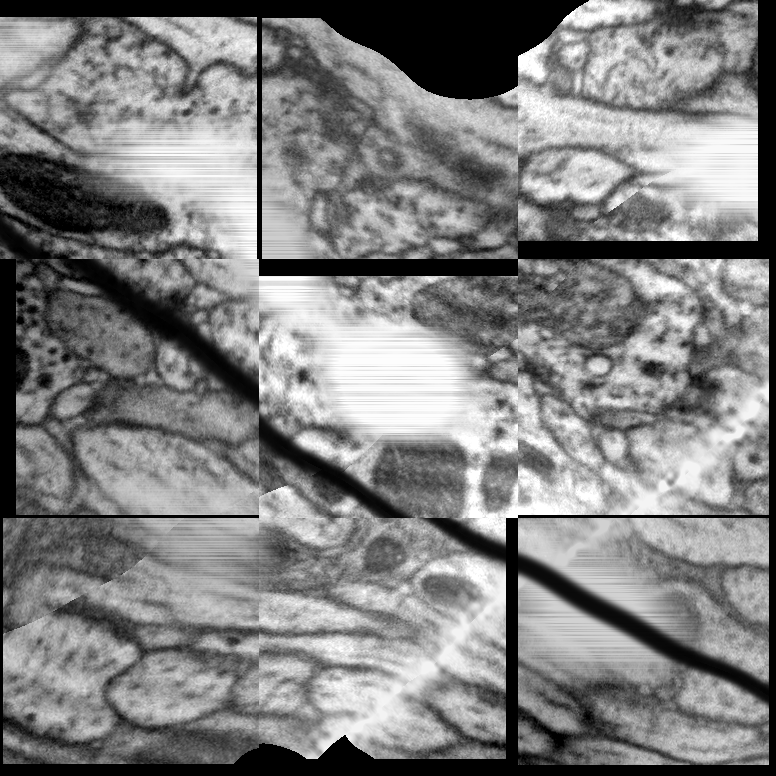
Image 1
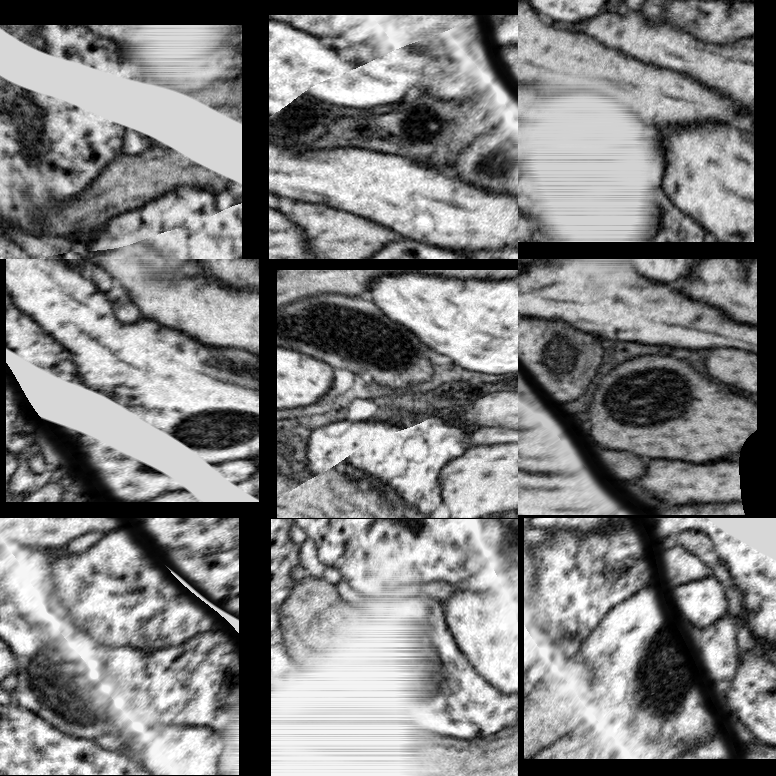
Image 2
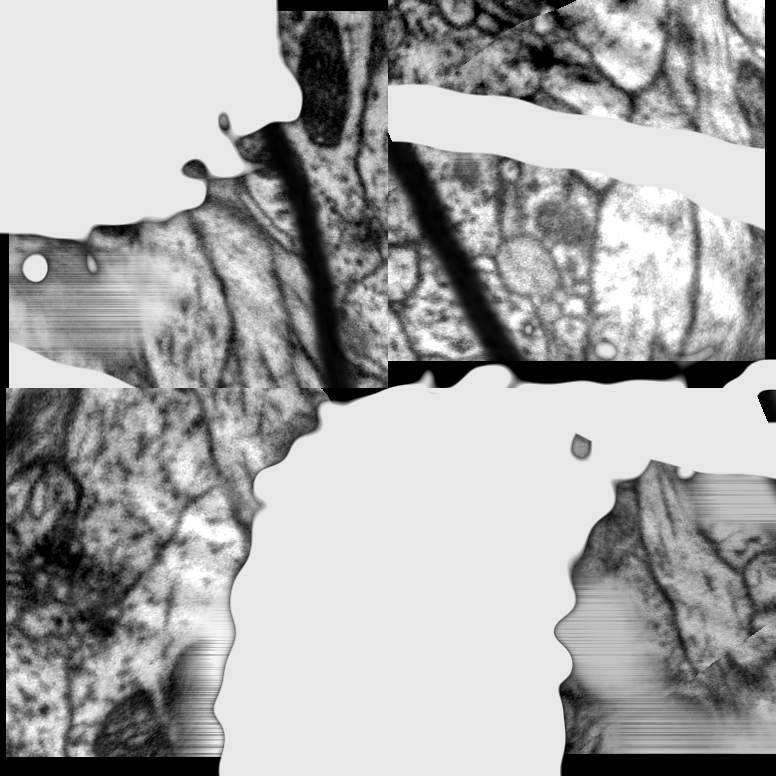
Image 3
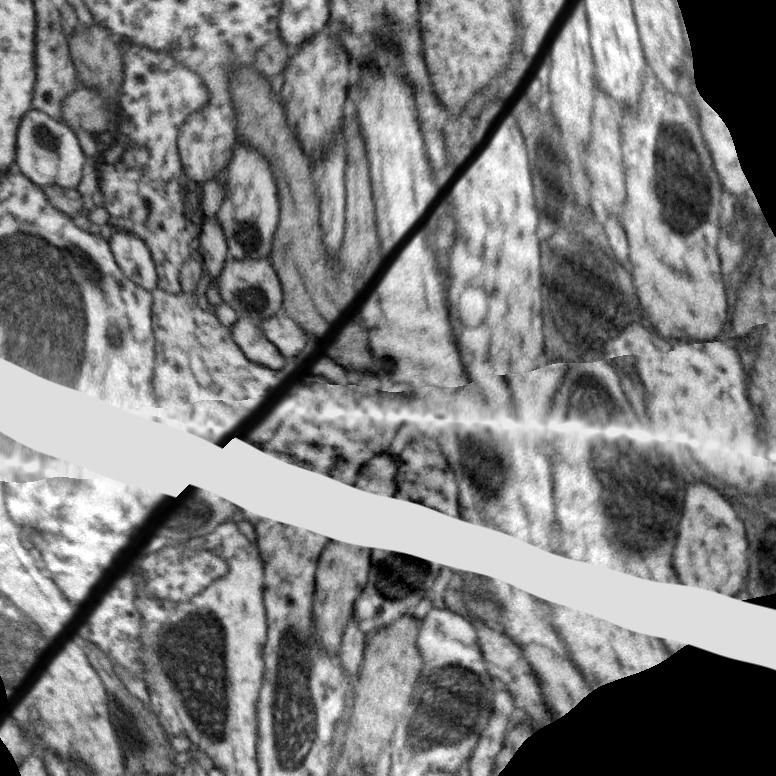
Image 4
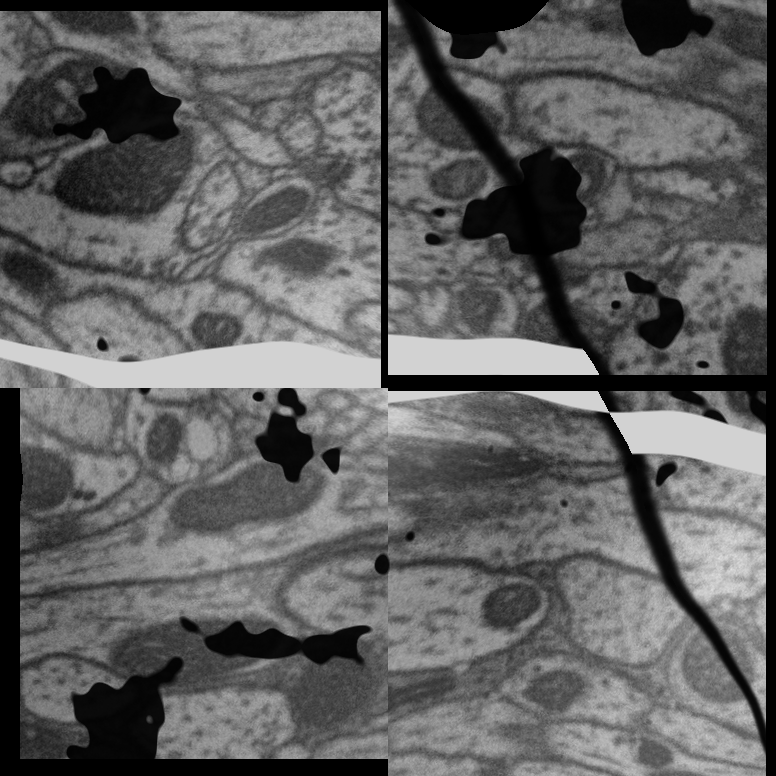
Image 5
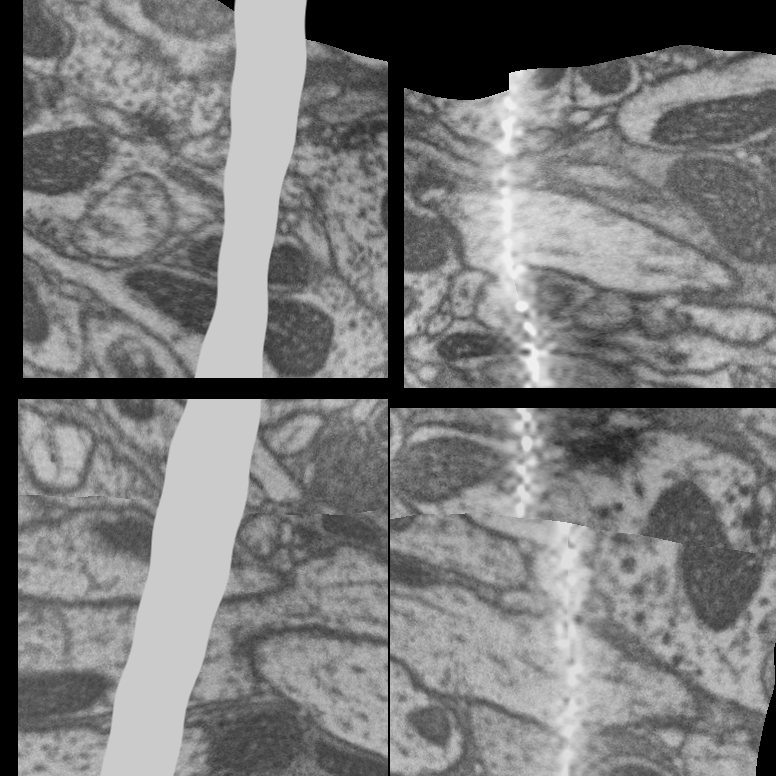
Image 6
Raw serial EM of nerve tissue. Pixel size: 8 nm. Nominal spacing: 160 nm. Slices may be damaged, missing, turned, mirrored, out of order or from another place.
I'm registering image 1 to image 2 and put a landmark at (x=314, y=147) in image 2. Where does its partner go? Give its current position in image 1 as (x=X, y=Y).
(x=287, y=597)

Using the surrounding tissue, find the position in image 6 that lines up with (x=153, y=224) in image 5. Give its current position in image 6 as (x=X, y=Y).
(x=53, y=209)

